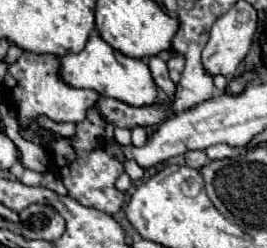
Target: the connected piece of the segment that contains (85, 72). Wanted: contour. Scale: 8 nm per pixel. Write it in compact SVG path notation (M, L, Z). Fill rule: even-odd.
M91 35L81 53L69 53L59 57L61 79L77 89L93 89L99 95L119 99L131 107L145 107L157 101L157 87L145 61L131 59L109 47L99 35Z

